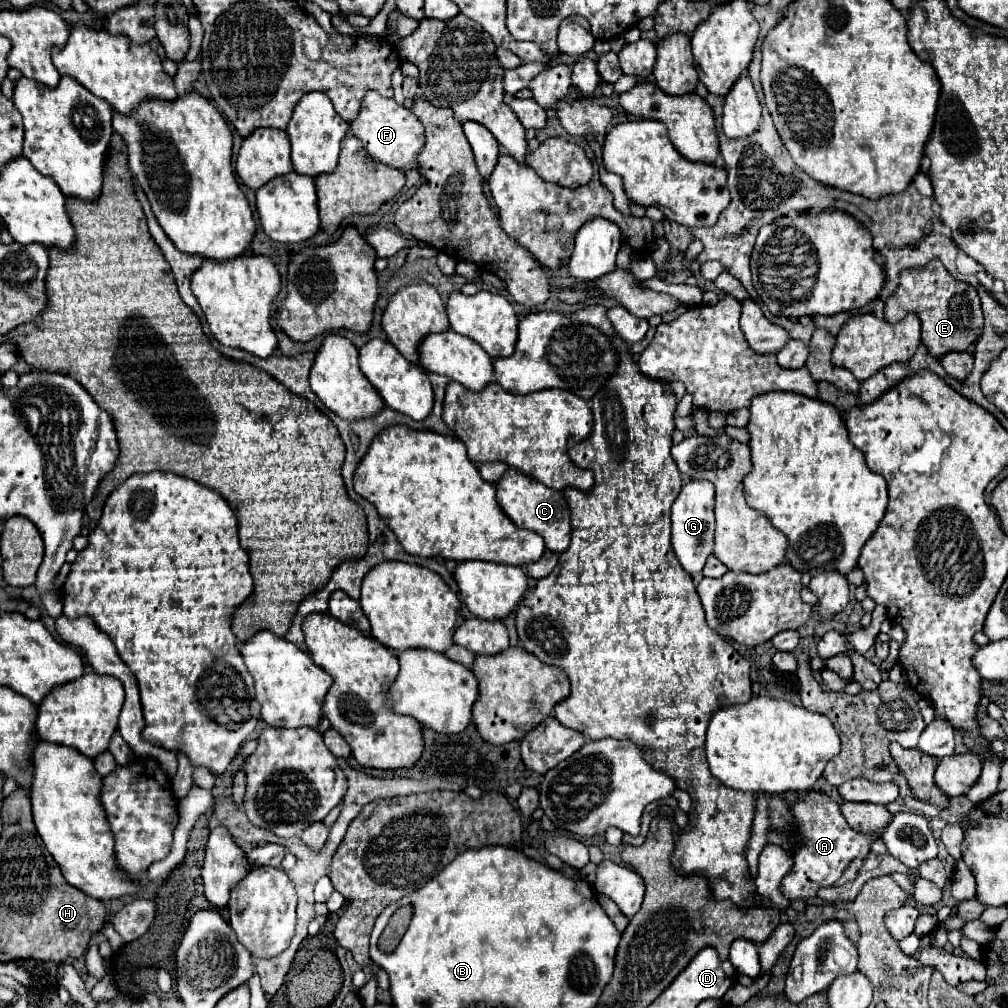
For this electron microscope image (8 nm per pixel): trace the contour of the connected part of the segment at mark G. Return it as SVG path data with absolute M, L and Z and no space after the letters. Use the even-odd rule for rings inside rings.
M688 479L682 487L682 493L672 505L672 535L670 545L674 555L686 573L700 573L706 559L712 555L714 545L714 485L710 481L692 481Z

